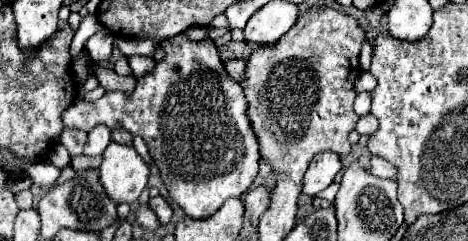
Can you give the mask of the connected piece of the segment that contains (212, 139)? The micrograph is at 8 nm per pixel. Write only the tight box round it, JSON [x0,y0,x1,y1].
[61,34,261,220]

